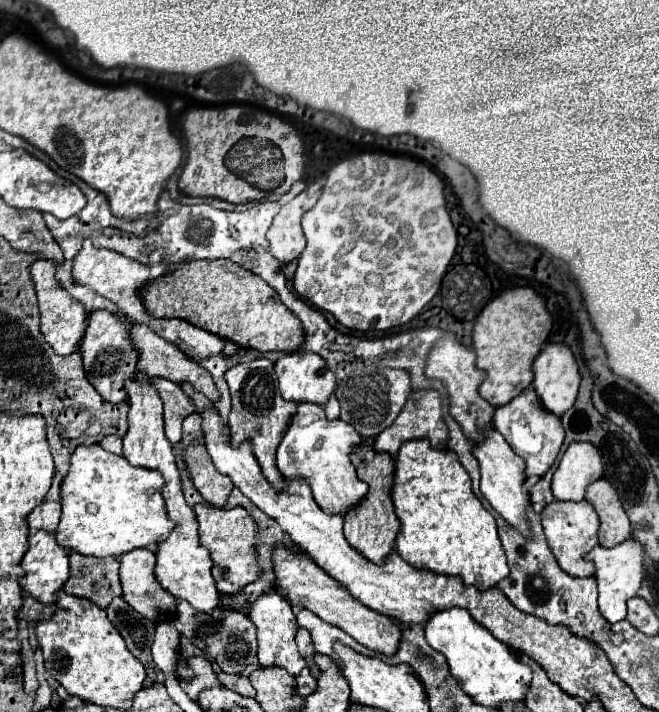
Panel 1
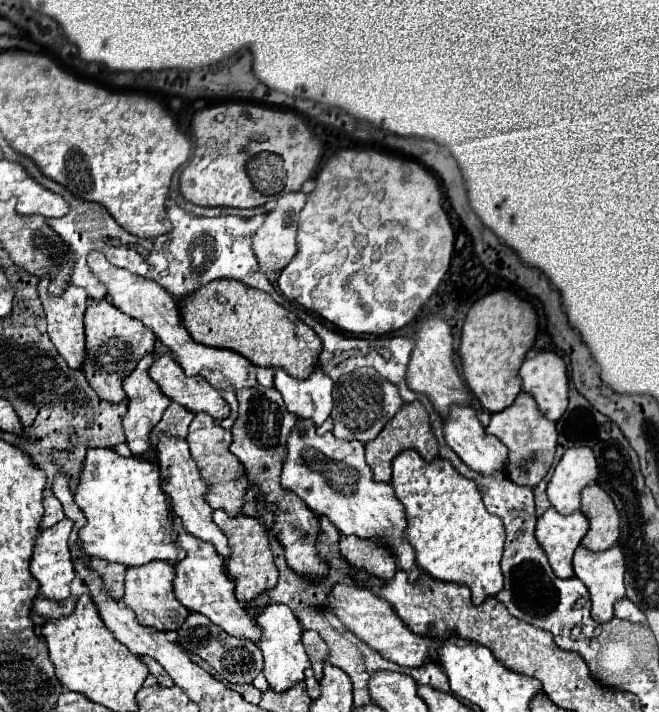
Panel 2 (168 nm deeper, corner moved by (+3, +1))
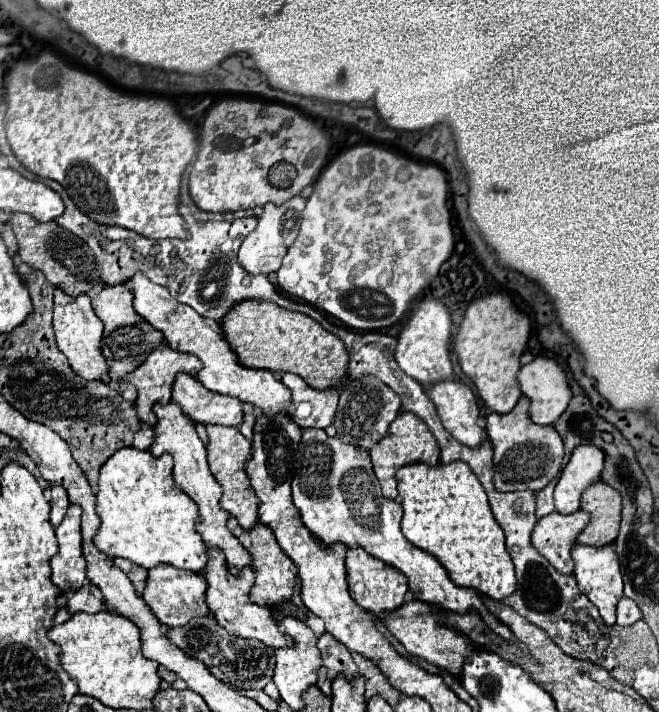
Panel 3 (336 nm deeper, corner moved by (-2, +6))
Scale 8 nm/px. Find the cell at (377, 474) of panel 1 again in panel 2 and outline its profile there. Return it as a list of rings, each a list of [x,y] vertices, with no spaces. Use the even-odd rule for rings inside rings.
[[[341,535],[339,539],[341,555],[357,569],[367,569],[367,573],[381,579],[391,579],[397,571],[395,555],[387,545],[377,543],[377,539],[361,539],[357,535]]]

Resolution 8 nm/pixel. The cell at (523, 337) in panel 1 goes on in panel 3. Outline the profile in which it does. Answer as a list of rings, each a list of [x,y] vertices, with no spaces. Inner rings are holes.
[[[488,294],[474,300],[454,336],[454,352],[458,356],[462,372],[474,382],[482,402],[498,414],[508,414],[520,394],[516,374],[520,370],[520,356],[530,336],[530,320],[520,312],[512,298],[506,294]]]

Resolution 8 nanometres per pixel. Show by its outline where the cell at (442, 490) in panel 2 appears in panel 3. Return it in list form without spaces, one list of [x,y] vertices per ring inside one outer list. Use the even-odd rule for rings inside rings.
[[[462,462],[436,464],[436,466],[408,464],[396,472],[396,480],[398,480],[398,498],[404,508],[402,534],[408,542],[432,554],[446,568],[452,582],[462,588],[474,588],[492,600],[504,600],[516,590],[514,564],[504,546],[504,530],[494,520],[486,492],[478,484],[478,478],[470,472],[468,464]]]

